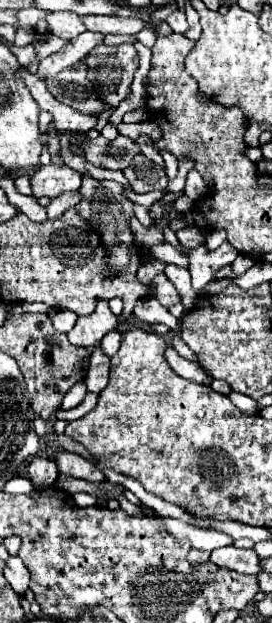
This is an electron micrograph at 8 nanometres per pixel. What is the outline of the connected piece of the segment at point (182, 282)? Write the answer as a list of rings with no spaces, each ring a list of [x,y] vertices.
[[[166,264],[164,269],[164,275],[174,283],[174,287],[178,289],[180,297],[182,297],[182,305],[186,311],[192,311],[194,309],[194,303],[196,303],[196,293],[190,285],[190,273],[174,264]]]

